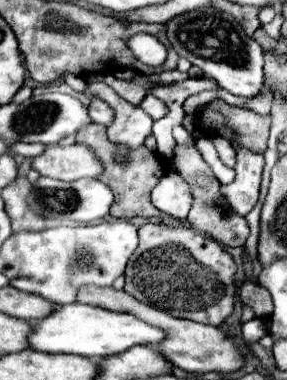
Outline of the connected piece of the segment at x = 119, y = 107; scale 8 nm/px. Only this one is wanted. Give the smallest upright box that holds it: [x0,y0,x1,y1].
[85,78,153,148]

